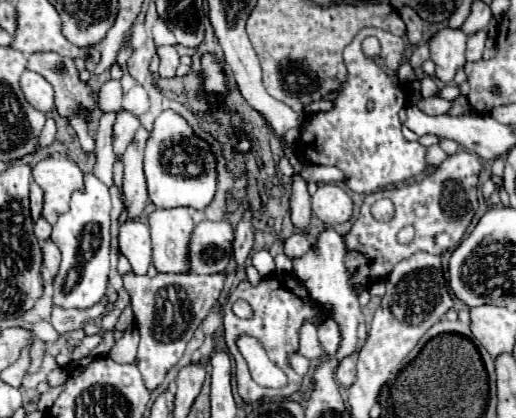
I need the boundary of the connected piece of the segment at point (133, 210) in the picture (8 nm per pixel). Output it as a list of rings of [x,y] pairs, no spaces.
[[[139,128],[131,146],[123,154],[123,206],[129,220],[139,218],[149,202],[147,182],[143,174],[143,150],[147,138],[149,132],[145,128]]]

